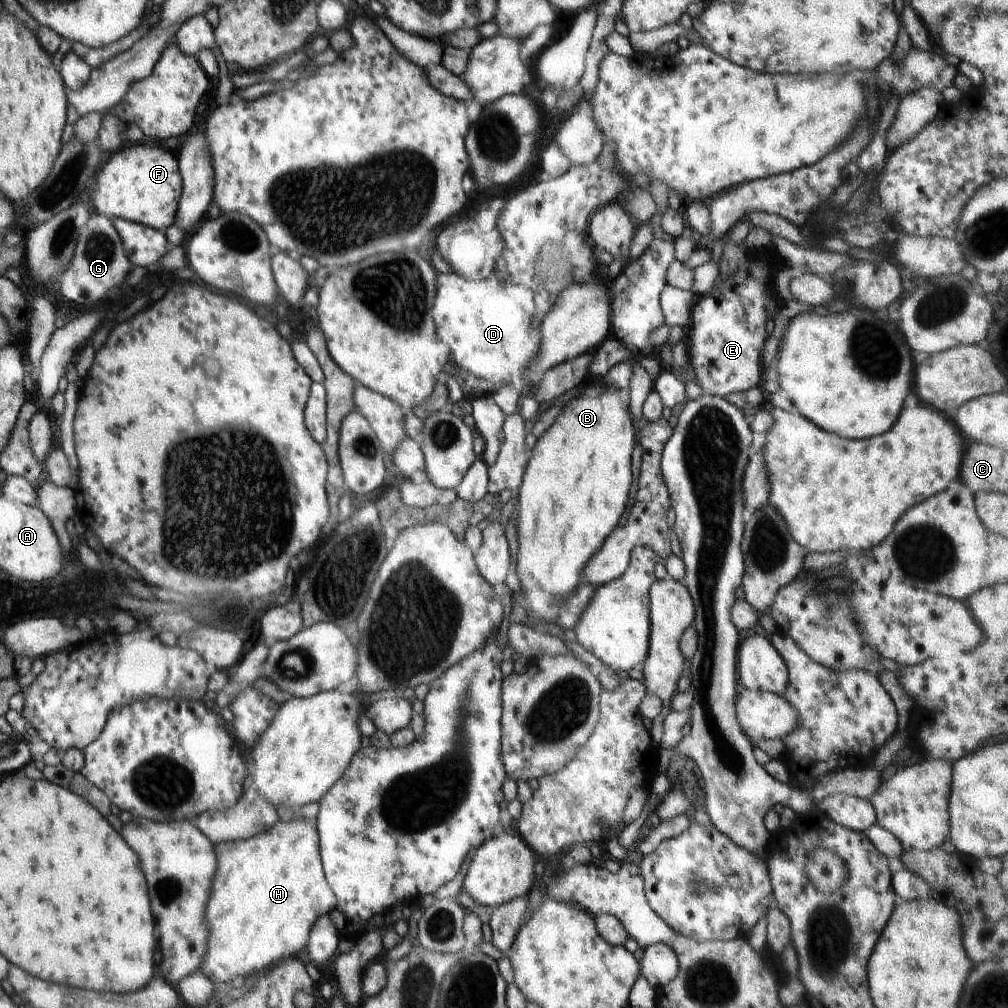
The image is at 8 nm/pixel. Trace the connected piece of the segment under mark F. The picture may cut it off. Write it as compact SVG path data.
M126 144L120 152L115 152L114 156L100 168L96 180L96 190L94 193L94 208L98 215L106 215L109 218L124 219L138 224L155 228L166 233L166 229L177 220L177 210L179 198L183 191L183 180L180 174L179 164L176 157L171 154L167 147L150 147L138 144L133 146Z

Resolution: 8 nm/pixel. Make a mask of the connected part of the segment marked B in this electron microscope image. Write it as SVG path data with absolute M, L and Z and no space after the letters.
M597 383L588 385L584 388L584 392L580 394L575 399L568 401L565 407L562 409L560 414L554 420L554 423L547 428L542 436L536 441L536 446L531 450L530 458L528 459L528 464L524 469L524 476L522 482L520 483L518 490L518 508L519 510L519 524L518 524L518 556L516 560L516 576L519 578L519 584L522 586L522 593L518 591L522 600L520 604L523 605L524 609L527 611L528 617L534 623L534 626L543 631L540 622L553 622L553 612L555 608L559 605L559 602L570 592L574 592L576 584L580 584L582 580L582 566L594 556L594 552L600 550L604 538L618 526L622 514L624 514L624 509L626 508L626 502L628 502L628 494L630 494L630 486L632 486L632 470L631 458L632 450L634 450L636 432L633 425L633 420L631 415L628 413L629 406L624 404L622 396L620 396L620 391L613 386L607 385L606 383Z

